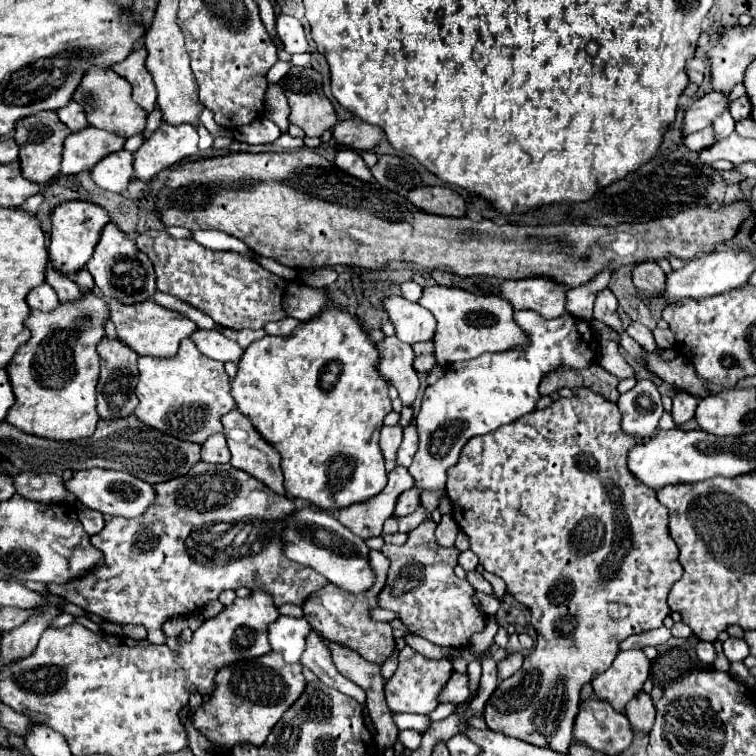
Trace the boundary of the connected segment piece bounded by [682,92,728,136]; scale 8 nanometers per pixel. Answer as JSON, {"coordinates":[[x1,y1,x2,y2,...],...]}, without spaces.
{"coordinates":[[708,92,700,100,696,100,686,112,684,112,684,126,682,136,688,136,692,132,698,132,714,122,718,114,724,112,728,106,728,96,722,92]]}

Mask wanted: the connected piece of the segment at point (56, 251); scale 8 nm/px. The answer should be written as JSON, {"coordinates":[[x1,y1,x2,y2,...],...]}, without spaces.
{"coordinates":[[70,200,70,202,58,204,52,210,50,220,52,220,52,232,50,232,48,254,50,254,52,266,64,274,74,274,86,266,100,238,100,230,110,222,108,212,102,206,94,202,84,202,84,200]]}

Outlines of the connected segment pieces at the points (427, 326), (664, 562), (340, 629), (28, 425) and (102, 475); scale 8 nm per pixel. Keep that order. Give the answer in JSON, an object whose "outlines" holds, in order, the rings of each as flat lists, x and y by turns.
{"outlines":[[[392,296,384,300,390,322,396,326,396,336,406,344,430,342,436,334,436,320,416,302,408,302,406,298]],[[576,388,572,398,558,398,544,410,534,410,520,420,498,428,496,432,474,436,466,442,462,448,460,460,454,468,448,472,448,484,446,494,452,502,452,518,460,526,460,530,470,538,470,550,480,558,480,564,484,570,500,576,506,582,508,594,514,596,516,602,524,604,532,612,532,626,538,632,538,644,530,656,524,658,522,668,506,678,496,692,490,696,486,708,484,708,484,720,490,730,502,732,504,736,512,736,518,740,526,740,534,746,550,748,560,754,566,754,572,744,572,724,576,720,578,708,580,708,580,690,584,684,588,684,598,674,606,672,606,668,612,664,614,656,618,654,618,646,622,640,626,640,632,634,648,632,654,628,660,628,664,618,670,614,670,608,666,604,668,592,676,580,682,576,682,566,678,562,678,546,670,536,668,530,668,510,656,500,656,492,640,482,628,472,626,468,626,454,632,444,638,444,638,436,628,436,626,432,620,432,620,412,616,402,606,400,602,394,594,392,592,388]],[[370,550,370,566,372,566,372,572,376,576,374,586,370,586,364,592,352,594,352,592,344,592,344,590,336,588,334,584,328,584,320,592,312,594,306,600,304,618,326,640,340,642,340,644,344,644,348,648,354,648,364,660,382,666,394,654,396,642,392,638,392,628,386,622,372,622,368,612,372,608,376,608,376,596,380,594,380,588,384,588,384,580,386,580,386,572,388,572,388,558,382,552]],[[86,290,76,302,60,302,60,306,50,312,30,310,24,324,32,336,20,348,20,352,16,352,12,364,8,364,6,368,16,396,16,404,8,410,6,422,10,422,12,426,26,434,58,442,76,442,80,438,92,436,98,424,96,384,100,378,100,356,96,352,96,346,106,336,104,324,108,320,110,320,108,302,100,298,94,290]],[[102,468,76,472,70,480,64,482,64,488,70,494,74,494,76,500,80,500,86,508,98,510,98,512,110,514,110,516,124,516,124,518,140,516,148,508,148,504,152,504,152,496,154,496,152,486,138,480,136,476,132,476,128,472,102,470]]]}

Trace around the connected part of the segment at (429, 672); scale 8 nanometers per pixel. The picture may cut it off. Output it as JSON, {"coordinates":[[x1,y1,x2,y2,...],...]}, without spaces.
{"coordinates":[[404,648,398,652,398,668,394,676,386,682,386,700,393,713,430,714,438,706,438,694,442,686,448,682,452,674,450,660,430,660,414,652,412,648]]}

